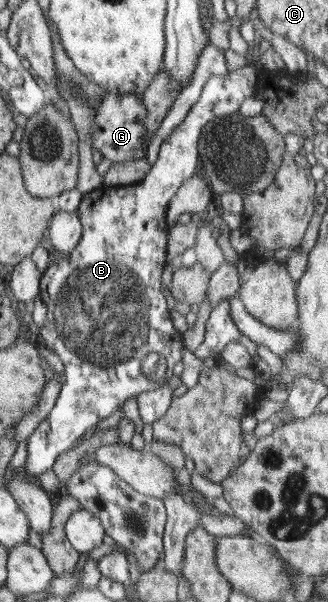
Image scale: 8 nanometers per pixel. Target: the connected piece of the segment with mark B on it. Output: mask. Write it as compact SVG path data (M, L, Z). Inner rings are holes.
M250 67L227 69L225 75L213 75L206 80L198 101L191 107L183 123L163 140L157 162L152 165L143 181L129 185L107 187L102 184L85 194L78 208L82 224L82 235L69 258L57 260L45 270L40 282L38 297L47 307L47 320L40 329L40 342L62 360L66 377L60 395L48 418L28 438L26 464L21 468L30 478L37 478L53 467L56 458L75 446L85 434L95 429L97 422L109 418L125 401L151 390L151 382L145 382L141 362L150 352L166 358L169 368L181 362L181 332L169 318L167 300L161 294L161 272L165 270L165 248L167 248L167 224L165 212L167 202L176 197L181 185L196 174L199 154L199 138L203 126L225 114L235 114L245 98L254 95L258 82L258 69Z

